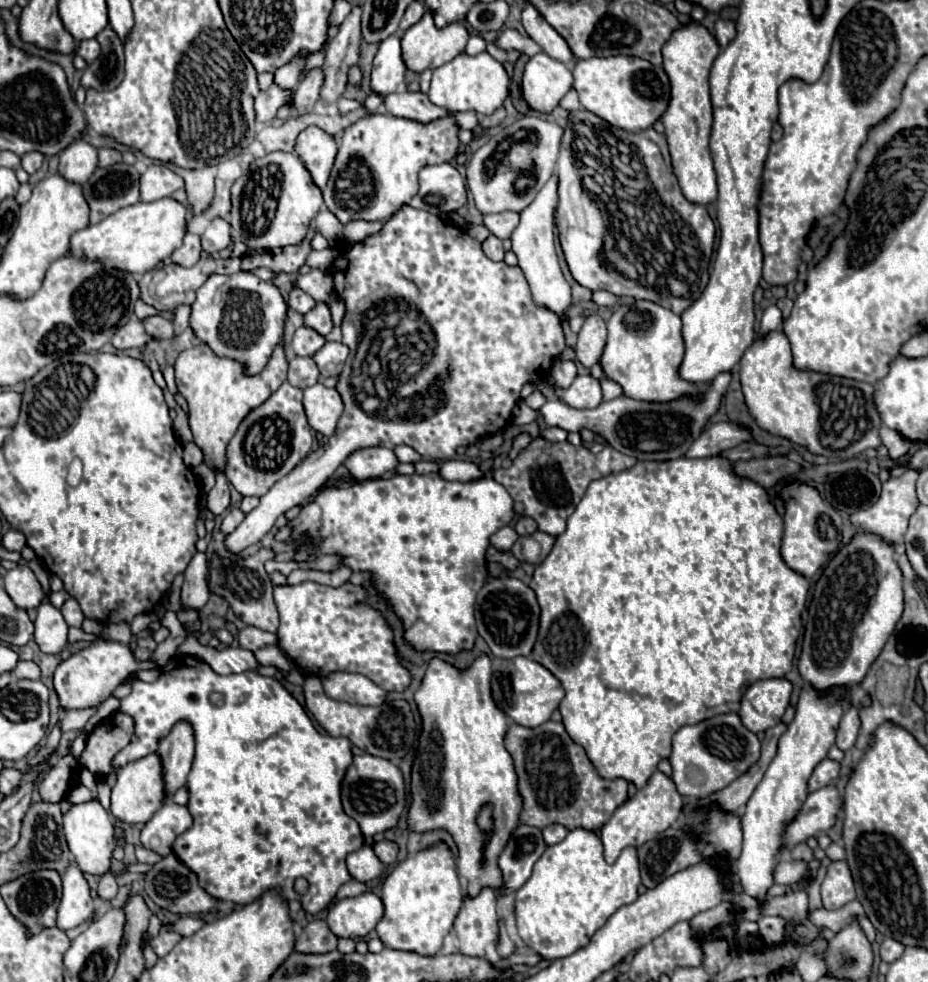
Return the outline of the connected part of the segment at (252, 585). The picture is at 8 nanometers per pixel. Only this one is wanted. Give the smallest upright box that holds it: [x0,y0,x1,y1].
[209,549,279,633]

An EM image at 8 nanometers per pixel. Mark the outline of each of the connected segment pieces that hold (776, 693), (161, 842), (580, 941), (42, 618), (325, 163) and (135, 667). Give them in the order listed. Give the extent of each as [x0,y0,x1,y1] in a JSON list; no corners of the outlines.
[[741,679,791,731],[141,801,193,855],[515,829,641,959],[35,603,67,653],[295,127,337,189],[55,641,158,709]]

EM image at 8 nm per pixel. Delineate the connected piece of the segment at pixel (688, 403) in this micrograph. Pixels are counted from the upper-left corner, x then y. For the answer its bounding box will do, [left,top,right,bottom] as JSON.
[537,373,731,461]

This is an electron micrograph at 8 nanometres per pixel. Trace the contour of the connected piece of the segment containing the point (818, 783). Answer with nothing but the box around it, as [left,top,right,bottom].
[809,759,839,793]

